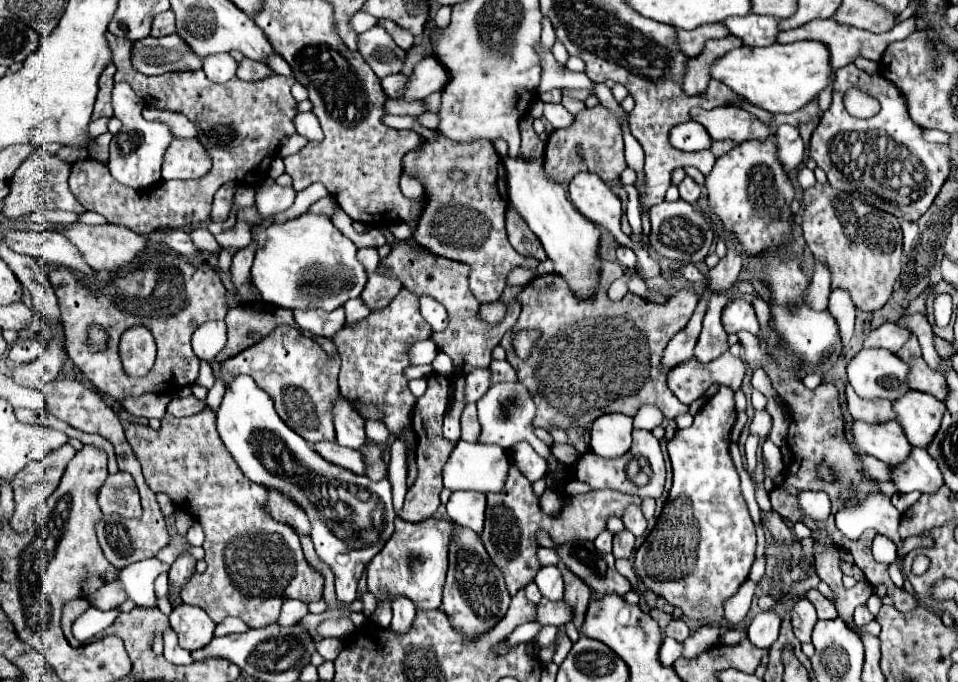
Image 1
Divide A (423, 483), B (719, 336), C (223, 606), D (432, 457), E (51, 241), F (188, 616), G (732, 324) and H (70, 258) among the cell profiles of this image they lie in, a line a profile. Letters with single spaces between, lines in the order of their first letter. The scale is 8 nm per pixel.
A D
B
C
E H
F
G

